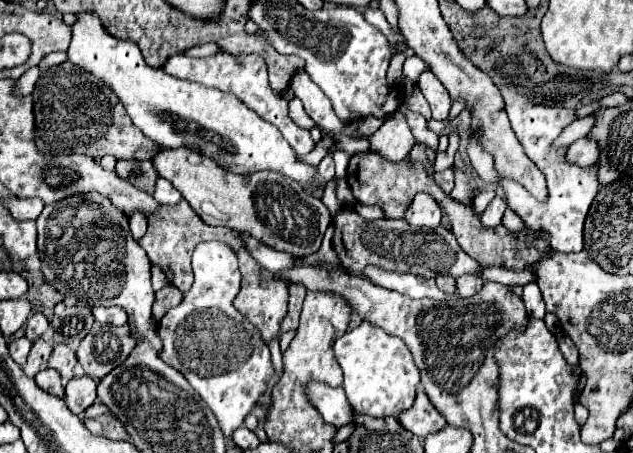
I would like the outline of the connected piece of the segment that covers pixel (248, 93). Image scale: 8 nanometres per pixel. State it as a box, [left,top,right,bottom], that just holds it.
[163,53,313,155]

